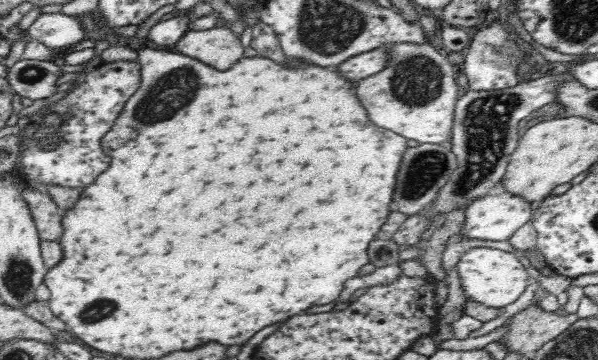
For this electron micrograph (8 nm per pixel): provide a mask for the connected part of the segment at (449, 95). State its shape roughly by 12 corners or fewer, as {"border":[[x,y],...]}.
{"border":[[392,43],[359,80],[370,121],[448,144],[456,74],[430,44]]}

